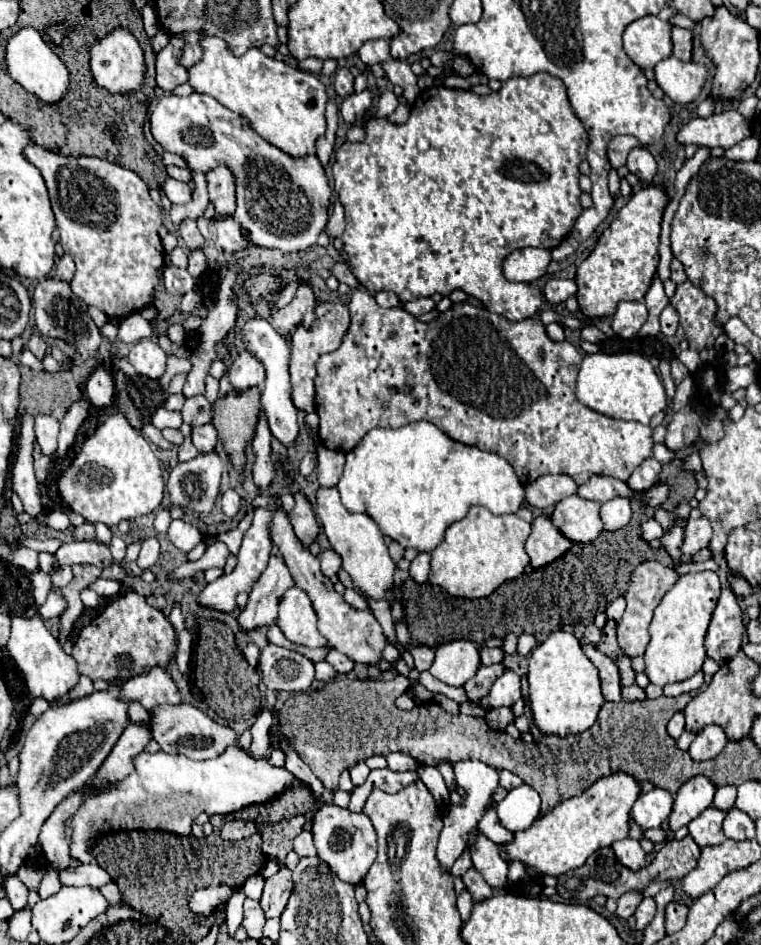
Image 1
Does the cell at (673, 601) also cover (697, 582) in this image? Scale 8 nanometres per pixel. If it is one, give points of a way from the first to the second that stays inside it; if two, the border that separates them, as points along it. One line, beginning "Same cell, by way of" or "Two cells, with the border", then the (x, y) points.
Same cell, by way of (689, 594)

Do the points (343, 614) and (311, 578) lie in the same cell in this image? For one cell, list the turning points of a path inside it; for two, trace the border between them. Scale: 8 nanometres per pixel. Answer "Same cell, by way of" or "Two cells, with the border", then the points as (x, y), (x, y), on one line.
Same cell, by way of (327, 599)

